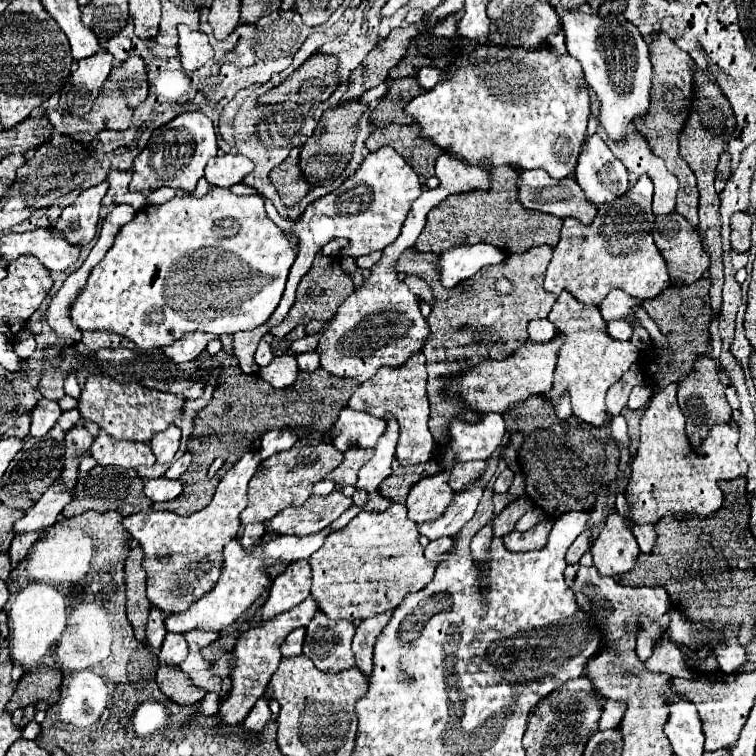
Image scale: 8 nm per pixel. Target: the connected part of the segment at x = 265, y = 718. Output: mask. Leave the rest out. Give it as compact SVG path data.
M261 697L255 707L249 711L247 719L243 721L243 729L247 729L251 735L255 733L261 733L263 727L273 719L273 713L269 711L269 701L267 697Z

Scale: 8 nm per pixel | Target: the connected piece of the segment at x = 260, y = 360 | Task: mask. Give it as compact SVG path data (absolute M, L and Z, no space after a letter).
M259 341L259 347L257 347L257 351L255 351L255 363L259 365L259 367L263 367L263 365L269 365L269 361L273 359L273 353L271 353L271 347L269 347L269 343L267 341Z

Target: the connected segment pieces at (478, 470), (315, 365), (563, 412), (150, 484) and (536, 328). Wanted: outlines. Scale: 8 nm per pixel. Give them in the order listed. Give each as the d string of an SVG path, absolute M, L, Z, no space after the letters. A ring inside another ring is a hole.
M481 459L481 461L467 461L467 463L457 463L451 471L449 477L449 485L453 487L453 491L465 491L467 485L475 483L475 479L479 479L485 469L489 465L489 459Z
M317 351L301 353L301 355L297 355L297 363L299 363L299 371L313 373L315 369L319 369L319 355L317 355Z
M568 393L561 395L559 403L554 408L556 415L560 419L568 419L573 415L570 397Z
M165 477L159 479L147 479L145 481L145 495L151 501L171 501L181 495L181 481L169 481Z
M533 319L529 323L529 339L535 343L549 341L549 339L553 339L555 333L557 333L555 325L549 319Z

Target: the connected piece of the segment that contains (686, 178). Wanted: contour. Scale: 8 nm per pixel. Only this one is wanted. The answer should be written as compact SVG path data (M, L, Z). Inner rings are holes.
M665 33L655 35L653 45L649 47L649 57L653 63L653 87L651 87L651 107L645 119L637 121L639 133L647 137L647 143L653 155L661 157L667 169L679 179L679 193L677 193L677 213L681 213L691 225L697 227L697 185L695 175L689 165L679 155L679 135L687 123L691 113L691 99L693 99L693 83L695 83L695 61L689 57L687 51L679 49Z

